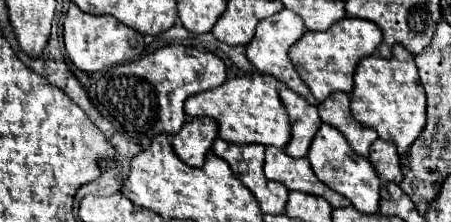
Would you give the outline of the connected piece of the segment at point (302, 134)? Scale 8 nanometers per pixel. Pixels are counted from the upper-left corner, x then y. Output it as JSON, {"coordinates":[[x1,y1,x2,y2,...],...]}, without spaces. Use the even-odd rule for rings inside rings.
{"coordinates":[[282,82,278,84,278,94,282,98,282,104,288,112,290,126,292,126,292,138,284,150,292,158,304,158,308,154,314,134,318,132,318,128,322,124,322,120,318,116,318,108,310,106,304,98,298,98,298,94,286,90,286,86,282,86]]}

